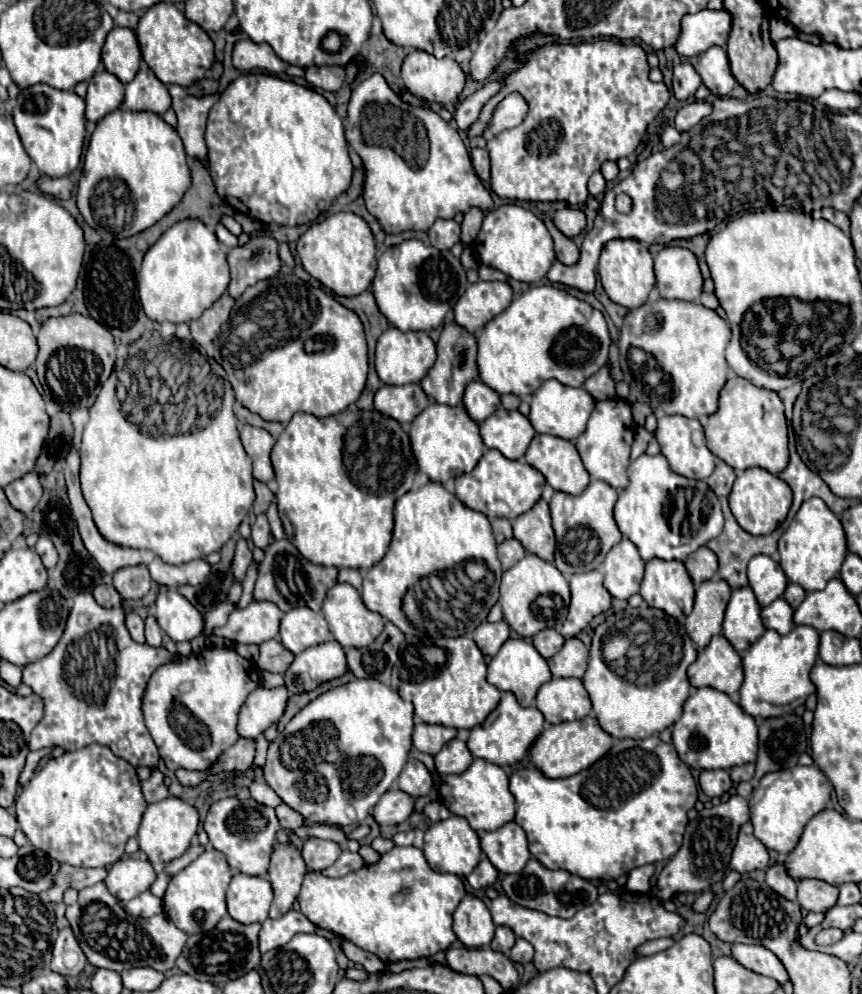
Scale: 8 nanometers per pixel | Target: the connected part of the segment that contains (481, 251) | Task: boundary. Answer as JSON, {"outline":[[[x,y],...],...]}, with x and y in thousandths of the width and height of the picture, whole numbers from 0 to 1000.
{"outline":[[[585,205],[561,217],[559,229],[552,239],[552,254],[559,266],[571,268],[587,278],[613,286],[629,282],[643,264],[640,237],[633,231],[631,223],[615,211],[608,211],[599,205]]]}

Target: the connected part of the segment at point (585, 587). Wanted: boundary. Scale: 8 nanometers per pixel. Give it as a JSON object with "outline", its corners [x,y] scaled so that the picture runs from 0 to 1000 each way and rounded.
{"outline":[[[694,573],[677,575],[661,581],[664,606],[657,626],[650,630],[654,642],[666,642],[675,636],[684,624],[708,612],[708,596],[698,590],[698,577]]]}

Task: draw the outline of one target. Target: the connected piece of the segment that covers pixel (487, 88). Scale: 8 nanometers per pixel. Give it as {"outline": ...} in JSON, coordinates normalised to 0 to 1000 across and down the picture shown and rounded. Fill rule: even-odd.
{"outline":[[[568,80],[564,82],[557,91],[552,91],[548,97],[543,97],[534,109],[529,111],[529,125],[536,133],[543,133],[545,127],[557,119],[557,111],[561,109],[561,105],[582,91],[585,82],[582,80]]]}

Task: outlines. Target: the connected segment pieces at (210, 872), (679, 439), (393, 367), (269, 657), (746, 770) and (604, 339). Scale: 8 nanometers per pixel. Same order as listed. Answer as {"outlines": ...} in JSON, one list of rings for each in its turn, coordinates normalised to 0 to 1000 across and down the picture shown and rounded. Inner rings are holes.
{"outlines":[[[[239,853],[220,871],[209,875],[195,889],[190,899],[193,922],[216,940],[244,938],[262,920],[262,895],[269,885],[269,875],[262,869],[262,861],[248,853]]],[[[766,416],[759,437],[780,475],[805,483],[819,483],[828,475],[831,459],[817,447],[805,449],[805,435],[814,435],[810,423]]],[[[450,330],[436,346],[436,374],[445,386],[483,386],[503,368],[506,346],[494,334],[464,334],[462,330]]],[[[323,642],[309,644],[302,648],[302,662],[299,662],[299,672],[311,674],[311,676],[323,676],[329,678],[334,670],[339,668],[341,658],[332,654]]],[[[863,769],[863,771],[852,771],[849,775],[847,775],[847,781],[849,781],[849,785],[856,789],[856,787],[861,787],[861,785],[872,785],[872,781],[875,781],[875,769]]],[[[624,288],[610,292],[606,298],[596,300],[594,306],[578,316],[561,332],[555,336],[555,376],[557,382],[582,396],[599,396],[610,400],[619,396],[629,384],[645,380],[657,388],[675,388],[680,380],[694,374],[705,364],[708,336],[698,314],[689,312],[684,306],[668,302],[654,292],[640,288]]]]}

